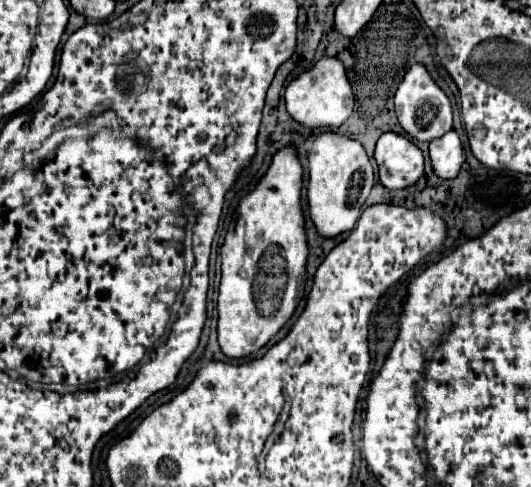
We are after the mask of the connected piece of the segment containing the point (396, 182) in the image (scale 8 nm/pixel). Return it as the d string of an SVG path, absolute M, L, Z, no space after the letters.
M386 131L376 143L376 163L380 183L388 189L404 189L424 173L424 155L408 139L394 131Z

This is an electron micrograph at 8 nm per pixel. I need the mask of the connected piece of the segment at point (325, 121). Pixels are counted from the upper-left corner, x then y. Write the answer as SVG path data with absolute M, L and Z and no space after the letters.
M322 55L310 69L292 79L286 87L284 97L288 113L306 127L340 127L354 109L354 93L346 77L344 63L338 57L330 55Z

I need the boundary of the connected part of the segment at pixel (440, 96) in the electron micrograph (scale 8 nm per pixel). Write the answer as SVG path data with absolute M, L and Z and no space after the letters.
M414 63L406 71L404 79L400 81L400 85L396 89L394 103L396 103L398 121L402 123L404 131L410 133L412 137L416 137L418 141L438 139L440 135L444 135L446 131L452 129L452 105L450 105L450 99L438 87L438 83L432 79L432 75L430 75L430 71L426 69L424 63Z

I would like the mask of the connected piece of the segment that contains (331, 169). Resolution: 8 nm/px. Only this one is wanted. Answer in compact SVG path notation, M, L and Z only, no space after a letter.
M320 133L308 145L308 163L310 163L310 183L308 183L308 209L310 217L324 237L336 237L344 231L350 231L360 213L362 205L374 185L374 171L368 159L364 145L348 135L340 133Z

